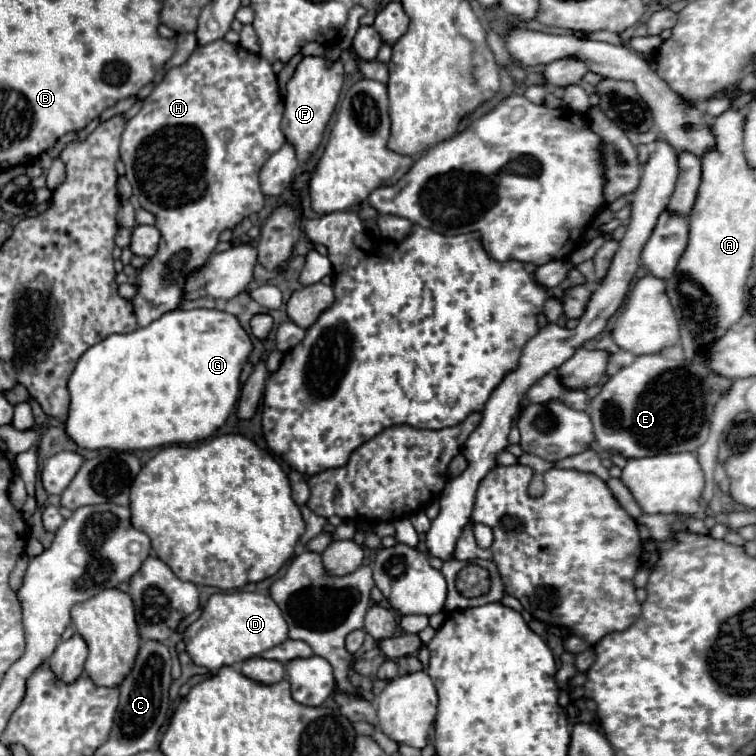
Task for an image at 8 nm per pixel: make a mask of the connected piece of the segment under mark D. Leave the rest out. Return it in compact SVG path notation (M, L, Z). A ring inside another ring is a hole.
M233 591L211 595L207 605L203 607L203 615L187 627L183 641L195 665L207 667L209 671L217 671L225 665L241 663L283 643L287 639L287 633L287 621L279 605L271 599L271 595Z

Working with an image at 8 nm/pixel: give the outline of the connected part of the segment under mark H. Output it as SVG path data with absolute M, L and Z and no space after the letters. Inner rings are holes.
M219 39L197 47L183 65L169 69L163 81L143 101L141 111L127 121L121 137L121 161L127 169L125 177L141 207L157 217L155 227L161 231L157 255L149 259L135 279L139 293L131 303L139 327L153 323L167 311L179 309L185 277L209 261L219 233L233 229L245 217L263 209L265 195L259 189L259 171L263 163L285 145L279 127L281 117L283 99L271 63L257 53L245 51L241 45ZM225 131L231 131L231 137L227 137Z

